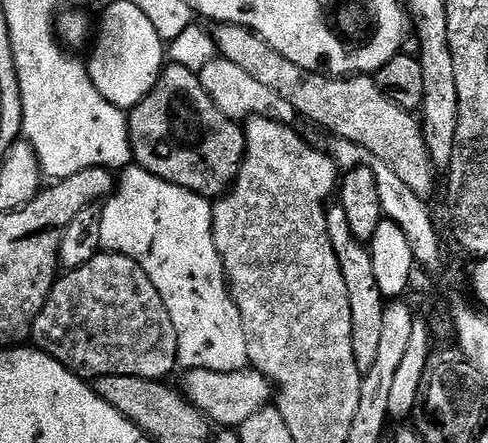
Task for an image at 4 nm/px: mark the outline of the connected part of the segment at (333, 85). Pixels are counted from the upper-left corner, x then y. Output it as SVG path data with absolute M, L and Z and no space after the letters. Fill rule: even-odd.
M217 24L212 34L220 59L235 62L235 66L243 66L243 71L251 74L251 78L275 90L279 98L291 102L302 121L310 120L323 131L330 132L330 137L346 140L365 149L374 161L395 170L395 175L407 182L407 186L411 186L411 190L419 194L421 200L432 201L438 173L427 150L422 121L414 113L400 108L395 101L387 98L372 75L342 78L308 72L295 62L289 62L259 34L238 24Z

